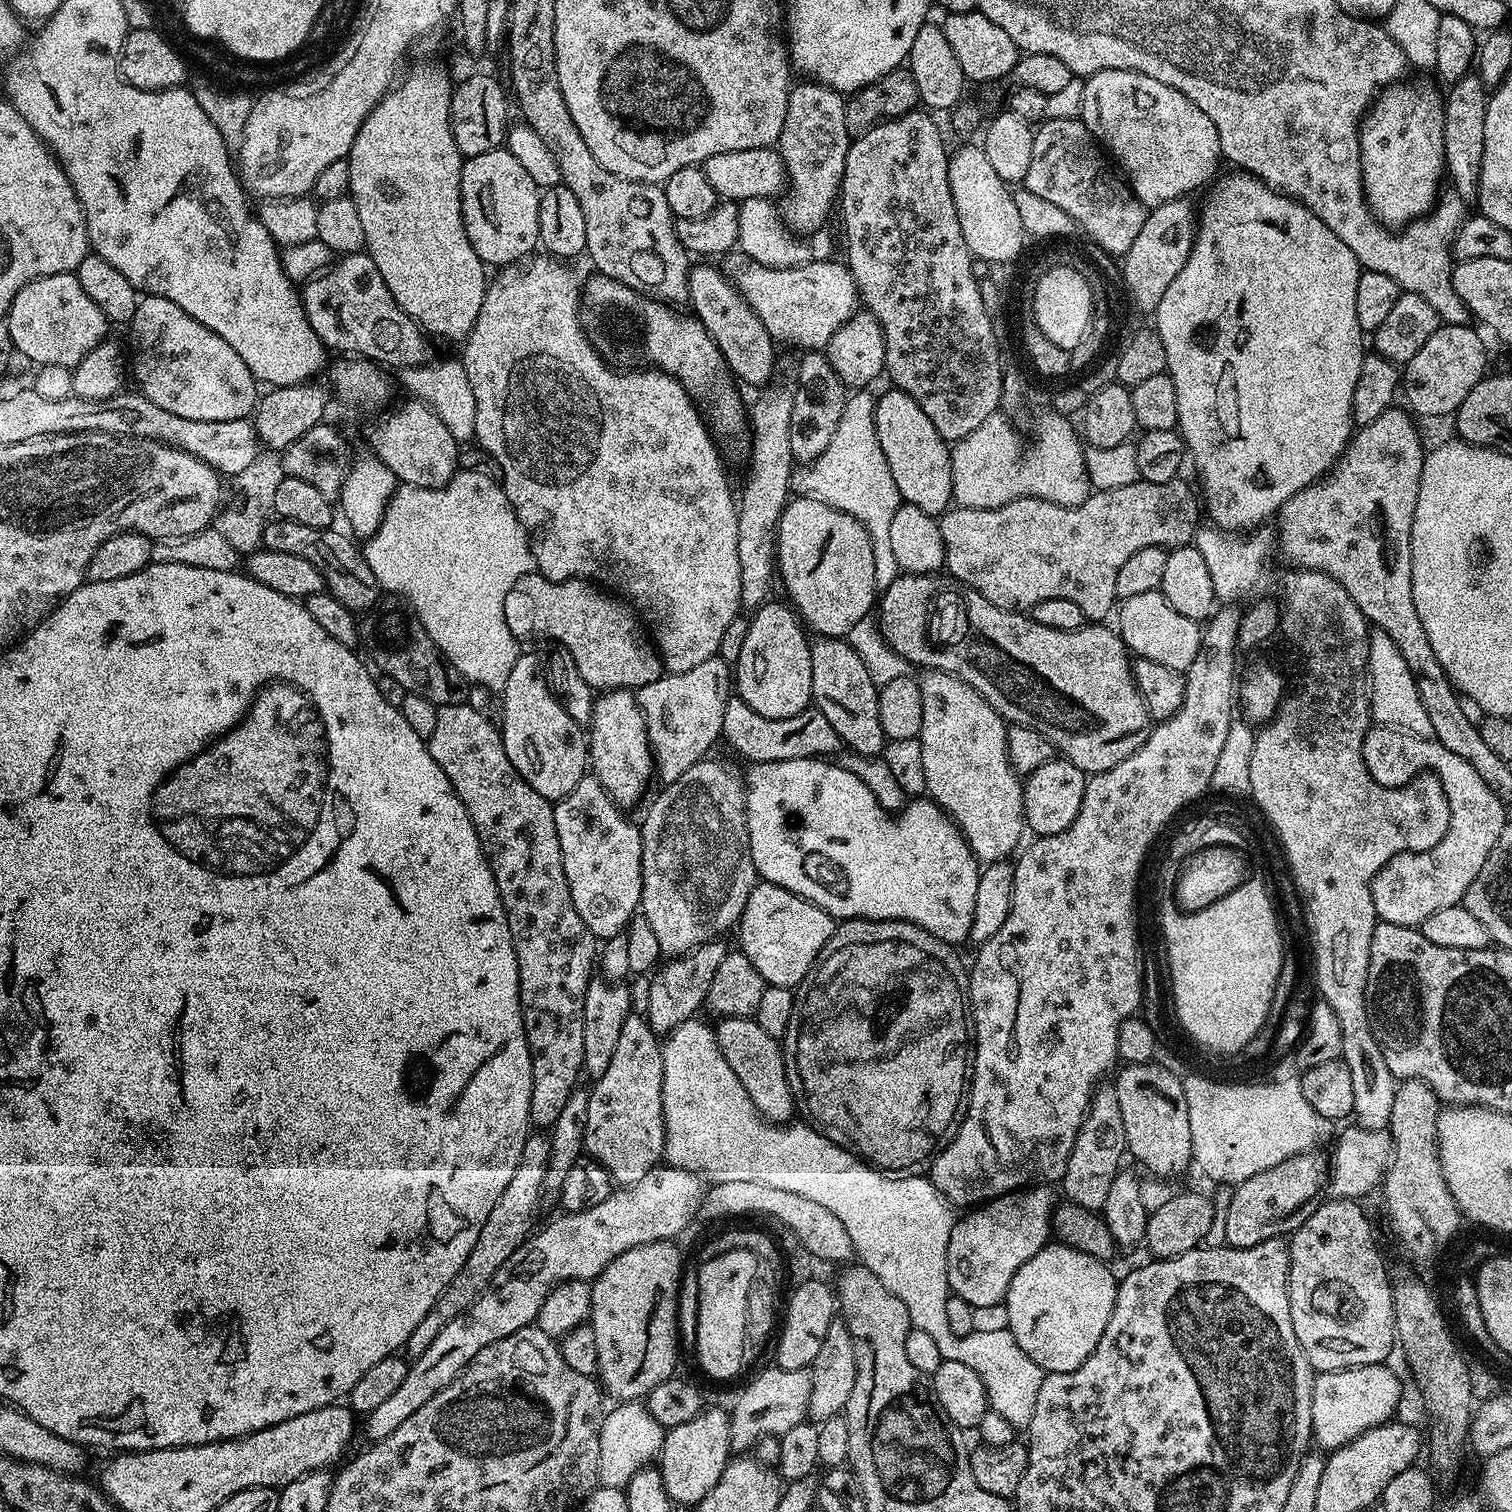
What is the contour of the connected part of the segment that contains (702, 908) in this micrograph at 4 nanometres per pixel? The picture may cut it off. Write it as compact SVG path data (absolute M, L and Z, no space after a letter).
M705 758L690 766L682 778L678 778L673 784L661 787L660 793L656 796L656 801L648 808L648 813L644 816L644 824L639 825L640 837L642 838L642 894L640 895L639 911L650 927L654 930L654 935L658 938L658 946L665 957L675 958L685 956L695 948L700 948L704 944L713 943L723 932L728 932L737 927L740 923L740 915L746 906L746 898L750 898L750 890L758 883L754 858L750 850L750 838L748 837L748 823L744 817L744 789L745 781L740 780L724 764L715 764L712 758Z

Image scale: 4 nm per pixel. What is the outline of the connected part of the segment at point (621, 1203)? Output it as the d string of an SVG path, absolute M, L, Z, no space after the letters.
M657 1166L650 1169L638 1182L617 1187L602 1202L589 1204L588 1208L581 1212L564 1212L557 1220L550 1221L540 1232L541 1238L544 1239L540 1244L540 1265L529 1276L512 1276L501 1288L496 1286L485 1292L461 1316L454 1318L454 1322L450 1322L450 1326L446 1326L446 1330L442 1330L442 1334L438 1334L434 1342L430 1342L430 1350L426 1350L426 1354L415 1357L402 1386L398 1386L398 1390L394 1390L394 1394L390 1394L390 1398L386 1398L382 1406L367 1413L367 1439L372 1442L384 1440L391 1432L398 1430L398 1426L402 1426L402 1422L406 1422L406 1418L410 1418L414 1410L422 1410L422 1406L426 1406L426 1402L430 1402L434 1394L438 1394L443 1388L450 1386L450 1382L457 1380L464 1367L482 1349L514 1334L520 1328L529 1327L540 1313L546 1294L550 1294L557 1284L565 1284L568 1280L591 1282L598 1274L602 1274L602 1270L606 1270L606 1266L610 1266L614 1258L618 1258L618 1254L626 1254L626 1250L634 1250L634 1246L646 1246L659 1240L675 1241L676 1235L691 1222L692 1214L703 1201L705 1191L705 1181L696 1173L671 1166Z

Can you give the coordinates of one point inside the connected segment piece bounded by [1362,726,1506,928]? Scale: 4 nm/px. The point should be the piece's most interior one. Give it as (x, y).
(1413, 885)

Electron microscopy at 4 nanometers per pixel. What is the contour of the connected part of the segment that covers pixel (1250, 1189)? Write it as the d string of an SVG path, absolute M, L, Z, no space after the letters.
M1313 1150L1291 1156L1286 1162L1270 1166L1270 1170L1262 1170L1262 1174L1254 1174L1254 1178L1246 1178L1246 1182L1235 1185L1228 1200L1228 1213L1222 1216L1223 1243L1232 1250L1249 1248L1258 1246L1258 1242L1287 1237L1300 1228L1312 1213L1315 1196L1325 1191L1330 1175L1329 1157L1322 1153Z

